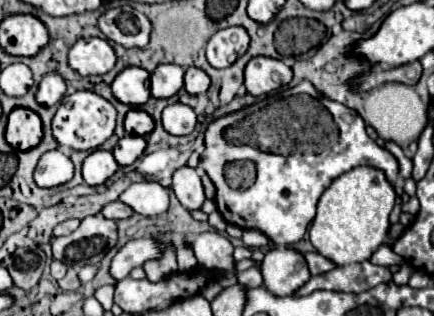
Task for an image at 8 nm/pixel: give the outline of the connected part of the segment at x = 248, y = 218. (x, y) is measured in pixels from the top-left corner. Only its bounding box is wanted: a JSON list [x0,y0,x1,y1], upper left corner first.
[199,98,399,246]

